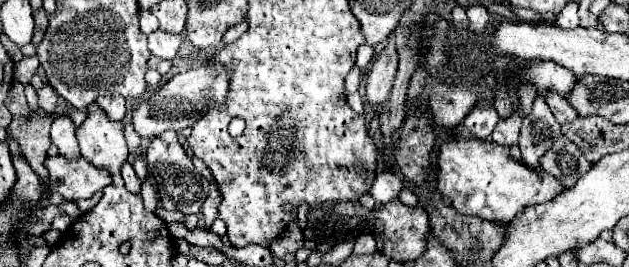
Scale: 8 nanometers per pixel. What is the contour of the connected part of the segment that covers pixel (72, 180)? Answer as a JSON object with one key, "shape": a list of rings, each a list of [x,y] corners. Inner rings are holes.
{"shape":[[[56,155],[48,157],[44,165],[50,175],[50,191],[60,193],[66,201],[88,199],[110,183],[110,175],[104,169],[98,169],[92,163],[84,161],[84,157],[68,161],[62,155]]]}

